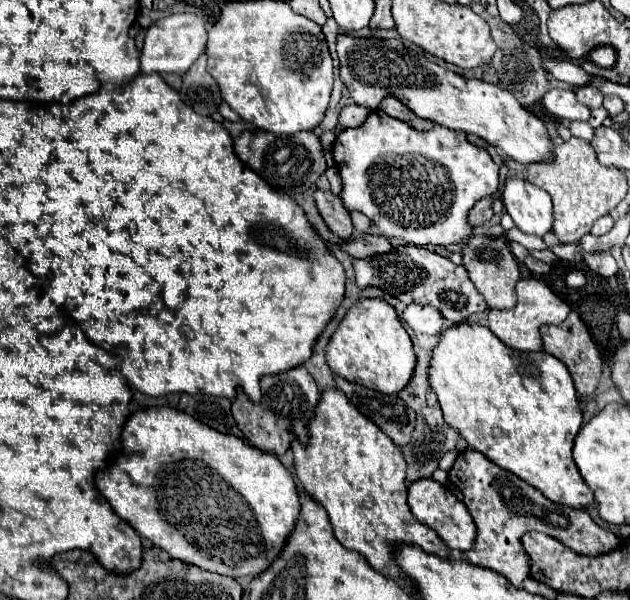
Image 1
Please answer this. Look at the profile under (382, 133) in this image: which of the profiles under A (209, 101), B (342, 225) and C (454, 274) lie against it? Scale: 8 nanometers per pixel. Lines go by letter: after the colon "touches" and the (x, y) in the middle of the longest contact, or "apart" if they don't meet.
A: apart
B: touches (343, 203)
C: touches (419, 245)

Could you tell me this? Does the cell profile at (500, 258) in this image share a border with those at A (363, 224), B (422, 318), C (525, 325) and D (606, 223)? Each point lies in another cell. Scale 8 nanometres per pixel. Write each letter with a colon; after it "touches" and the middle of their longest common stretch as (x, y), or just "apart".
A: apart
B: apart
C: touches (515, 302)
D: apart

